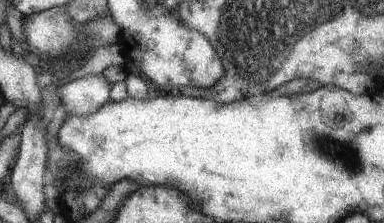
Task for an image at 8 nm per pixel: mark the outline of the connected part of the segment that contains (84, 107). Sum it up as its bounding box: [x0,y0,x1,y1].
[58,73,111,116]

